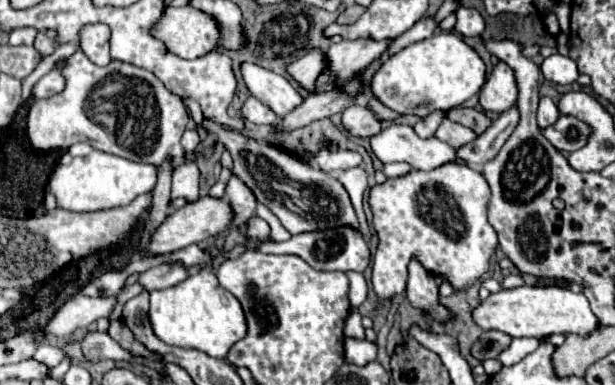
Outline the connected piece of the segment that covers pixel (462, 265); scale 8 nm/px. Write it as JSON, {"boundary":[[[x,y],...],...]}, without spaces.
{"boundary":[[[446,163],[446,167],[438,167],[434,171],[410,171],[406,177],[388,179],[382,185],[376,185],[370,191],[370,207],[374,213],[374,229],[378,233],[378,251],[374,255],[372,267],[372,285],[380,299],[390,299],[398,293],[404,293],[406,287],[406,267],[414,255],[422,259],[422,265],[430,273],[440,273],[454,287],[454,291],[464,291],[474,281],[478,281],[490,267],[490,257],[498,245],[494,229],[486,219],[486,209],[490,201],[490,187],[482,173]]]}

